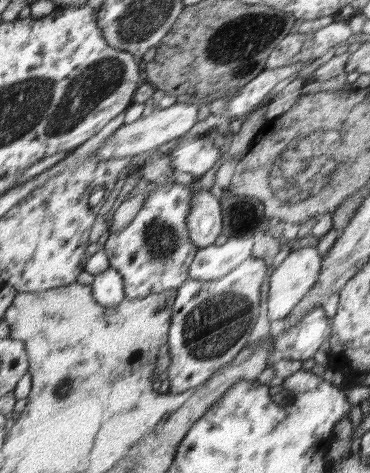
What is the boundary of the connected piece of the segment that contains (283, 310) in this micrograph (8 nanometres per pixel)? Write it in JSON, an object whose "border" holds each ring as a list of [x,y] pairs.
{"border":[[[303,247],[291,252],[268,277],[268,321],[282,320],[311,292],[323,268],[323,257],[316,247]]]}

